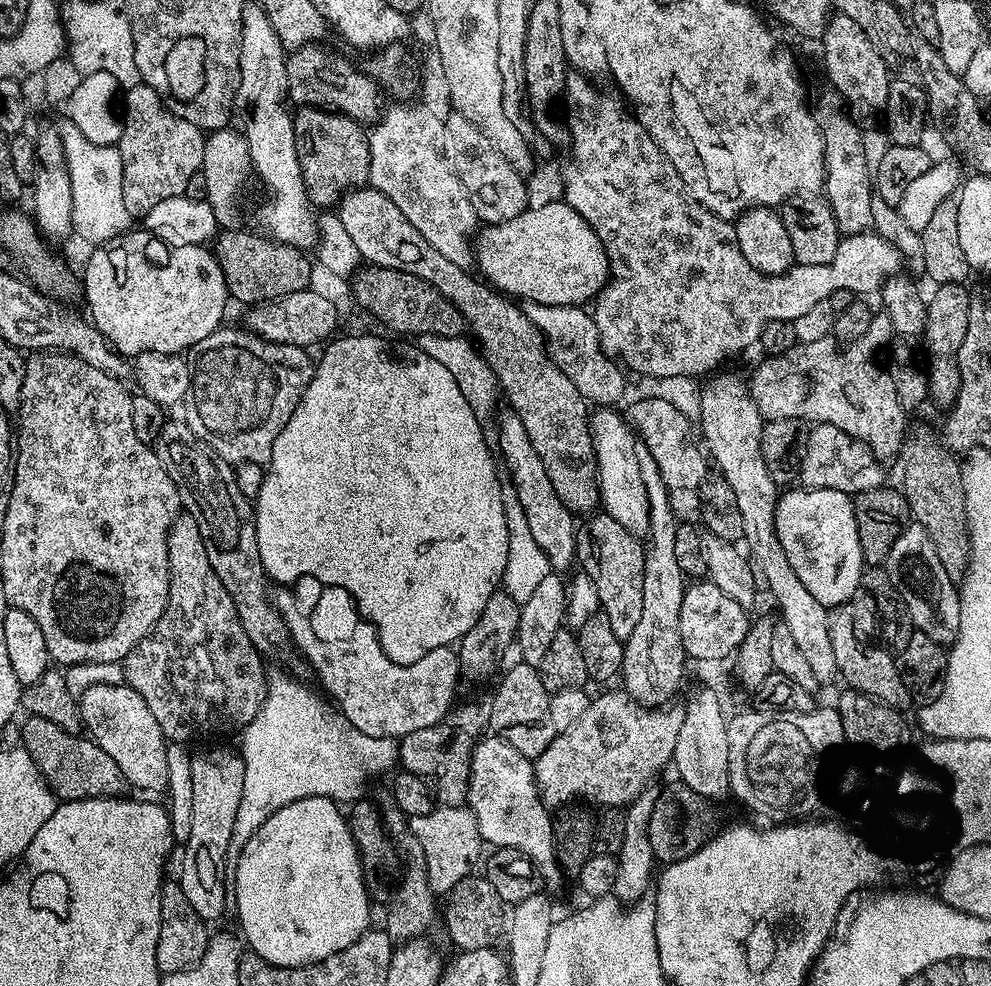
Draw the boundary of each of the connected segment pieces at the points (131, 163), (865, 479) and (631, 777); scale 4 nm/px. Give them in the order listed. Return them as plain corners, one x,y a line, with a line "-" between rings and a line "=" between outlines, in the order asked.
143,82
127,89
122,96
122,134
118,145
122,154
122,198
126,198
129,217
143,218
158,202
175,195
184,195
186,182
204,167
205,133
198,126
178,118
164,105
164,100
148,84
=
817,424
807,429
800,453
799,483
810,489
832,489
855,496
876,489
884,483
883,465
860,440
838,430
838,426
=
624,690
618,692
604,692
593,699
588,705
586,714
570,726
570,730
557,732
556,736
542,750
542,754
535,757
534,769
536,785
540,791
540,799
549,809
557,810
571,800
589,800
592,804
601,804
604,808
620,808
636,802
645,795
644,787
663,770
672,764
674,746
678,743
678,734
682,730
684,708
673,706
649,707
636,703

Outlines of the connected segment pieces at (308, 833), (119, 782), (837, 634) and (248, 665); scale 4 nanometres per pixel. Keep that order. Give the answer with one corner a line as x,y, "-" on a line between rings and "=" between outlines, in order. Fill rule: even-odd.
311,796
310,798
302,798
298,802
290,802
290,806
282,806
282,810
273,814
253,834
250,842
246,842
246,846
238,858
238,870
234,885
234,908
236,904
236,916
240,919
239,935
247,947
248,944
252,947
249,948
251,955
262,958
279,968
305,968
330,958
330,954
338,954
338,950
346,950
346,946
358,942
358,938
362,938
365,932
369,931
371,924
368,923
372,920
372,908
368,905
368,888
364,885
366,877
362,867
362,859
360,860
362,852
356,847
352,837
349,817
345,813
343,816
340,813
340,808
341,805
330,799
329,796
=
29,715
22,726
21,745
30,754
47,785
61,801
119,799
125,797
130,785
114,758
89,737
68,734
44,718
=
853,598
845,604
835,605
828,613
828,626
830,646
834,646
834,662
839,679
844,679
843,683
847,687
857,688
859,692
865,692
866,695
873,696
875,700
889,704
894,709
907,709
910,693
899,676
897,661
889,649
878,643
874,635
878,620
874,615
871,600
=
187,514
177,516
168,531
166,610
162,610
162,618
158,618
158,622
148,631
146,638
142,638
142,642
138,642
138,646
134,646
134,650
130,650
130,654
122,662
124,678
128,687
133,688
138,694
142,694
142,702
146,702
150,714
154,714
154,722
158,722
162,734
169,741
189,742
188,740
194,739
195,736
224,736
227,732
240,734
243,733
244,727
250,722
254,722
254,718
258,714
258,710
262,710
262,702
266,698
268,672
263,663
265,664
265,661
250,642
250,638
246,638
246,630
242,630
242,622
238,622
238,610
234,610
234,602
230,598
230,594
226,594
226,586
222,586
222,582
218,582
218,574
214,574
214,566
210,566
210,558
206,558
206,546
202,546
202,534
198,534
198,522
194,522
194,518

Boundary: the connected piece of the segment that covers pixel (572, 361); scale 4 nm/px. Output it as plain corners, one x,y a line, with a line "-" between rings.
531,302
525,303
523,309
530,322
534,322
534,326
538,326
544,335
548,357
554,366
558,366
558,370
562,370
562,374
566,374
566,378
570,378
570,382
574,382
581,397
596,406
616,406
624,396
626,372
600,348
598,326
593,313
580,306
546,306

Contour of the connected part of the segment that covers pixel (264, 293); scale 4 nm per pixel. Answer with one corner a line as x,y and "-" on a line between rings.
240,228
224,230
217,231
215,235
214,255
218,266
222,266
228,295
235,303
237,300
243,306
264,304
286,294
303,292
309,287
313,261
303,251
281,244
259,231
243,232

